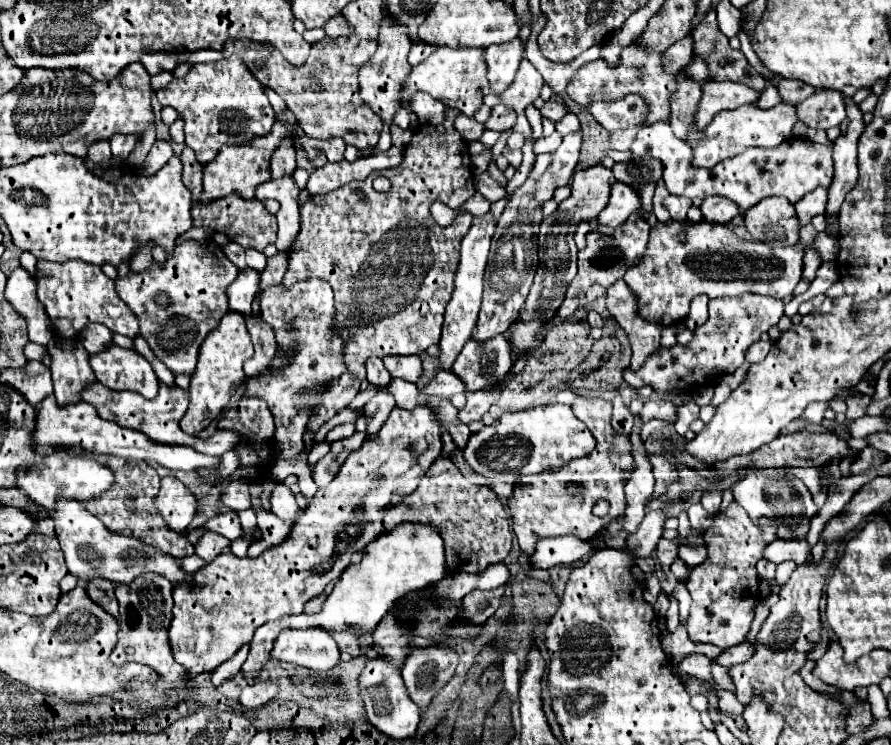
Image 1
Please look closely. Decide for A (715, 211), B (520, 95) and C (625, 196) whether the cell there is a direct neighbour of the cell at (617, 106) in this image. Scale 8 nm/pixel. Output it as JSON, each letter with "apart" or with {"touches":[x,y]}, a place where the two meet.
{"A":"apart","B":"apart","C":"apart"}

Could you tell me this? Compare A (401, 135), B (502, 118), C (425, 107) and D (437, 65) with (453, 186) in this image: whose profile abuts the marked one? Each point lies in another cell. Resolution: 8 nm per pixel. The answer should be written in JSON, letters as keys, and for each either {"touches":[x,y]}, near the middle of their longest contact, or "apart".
{"A":{"touches":[409,142]},"B":"apart","C":{"touches":[435,124]},"D":{"touches":[454,108]}}

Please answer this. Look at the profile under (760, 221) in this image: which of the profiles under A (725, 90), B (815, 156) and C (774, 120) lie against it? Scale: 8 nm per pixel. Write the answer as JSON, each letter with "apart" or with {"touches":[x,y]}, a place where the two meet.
{"A":"apart","B":{"touches":[770,196]},"C":"apart"}

